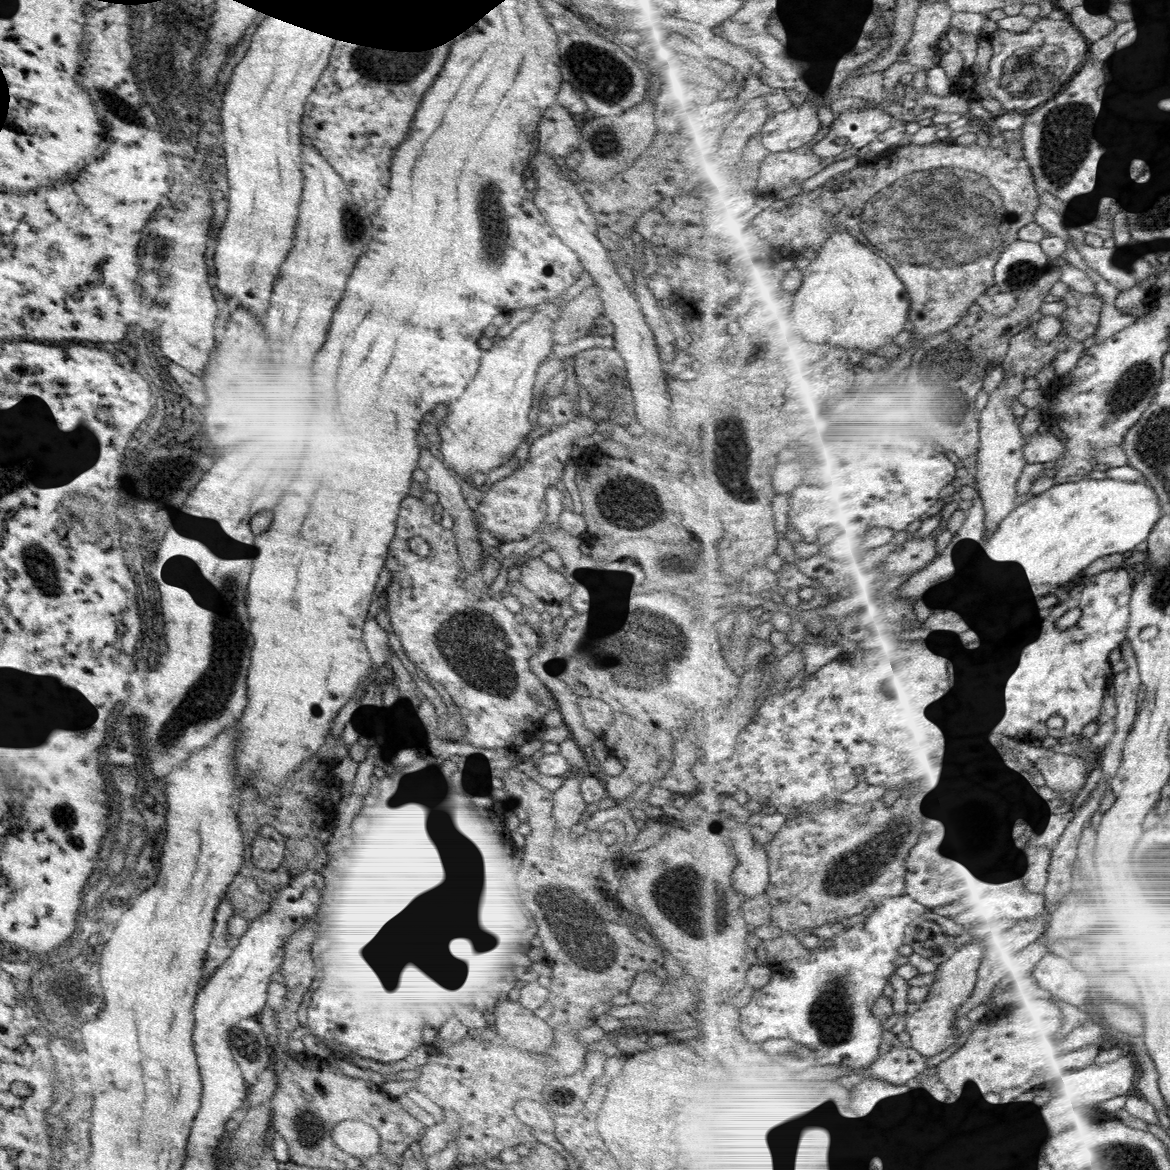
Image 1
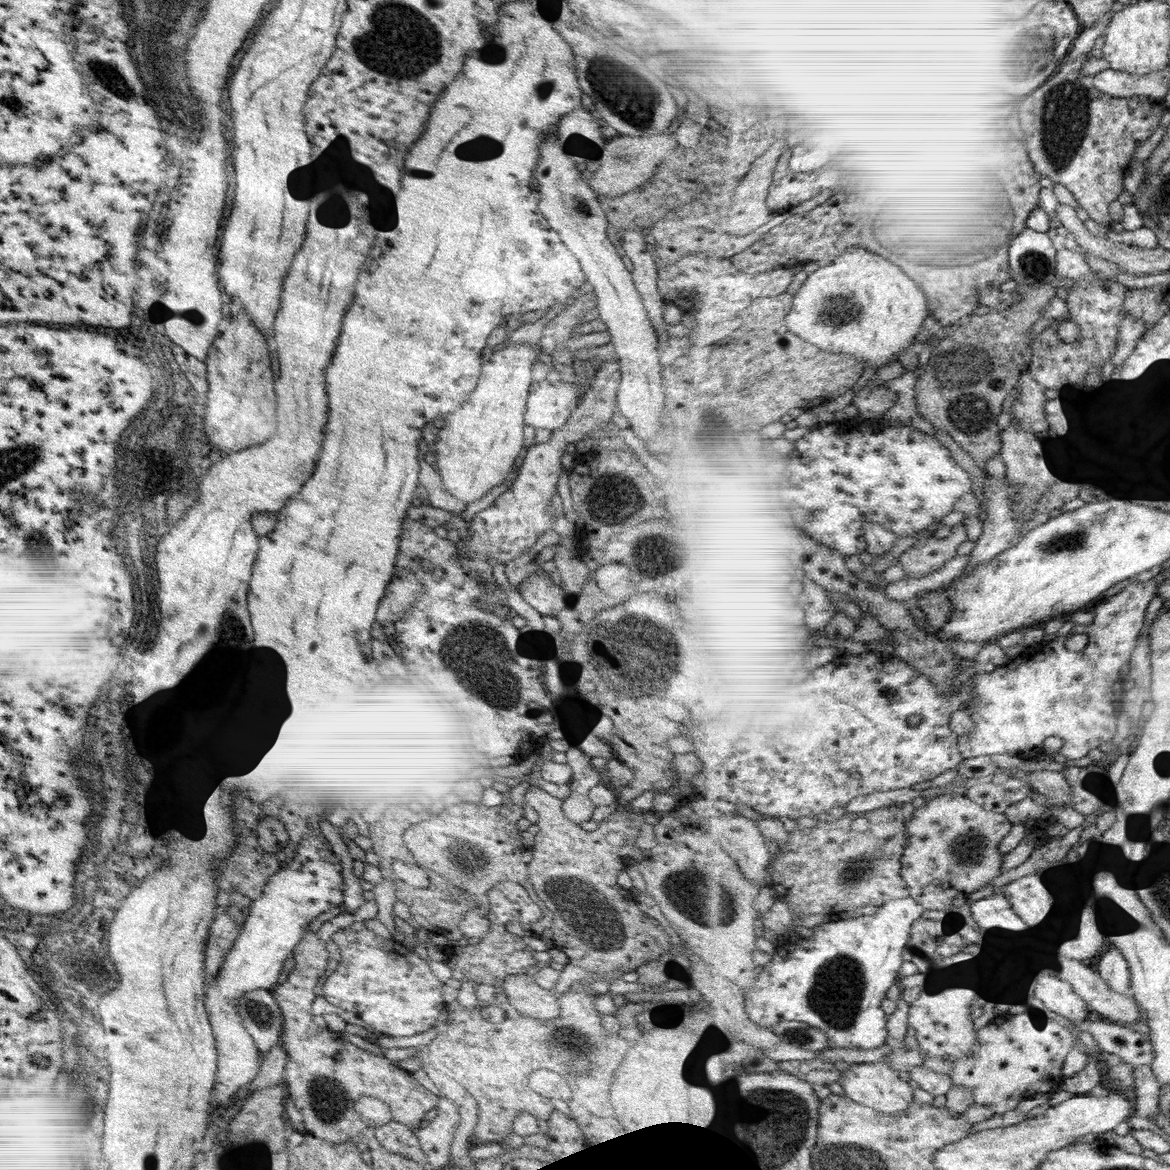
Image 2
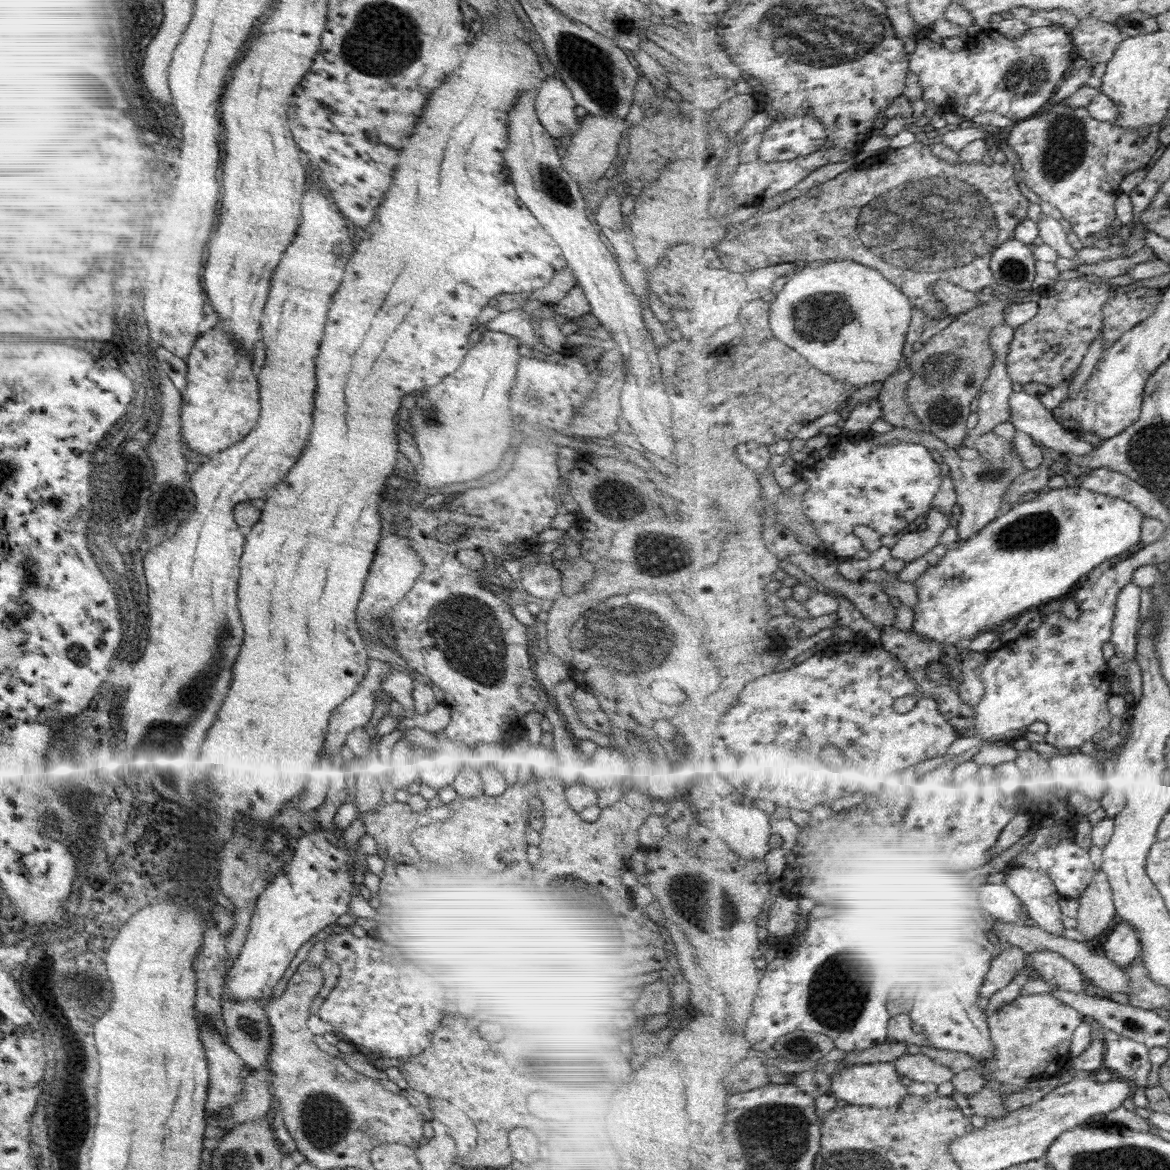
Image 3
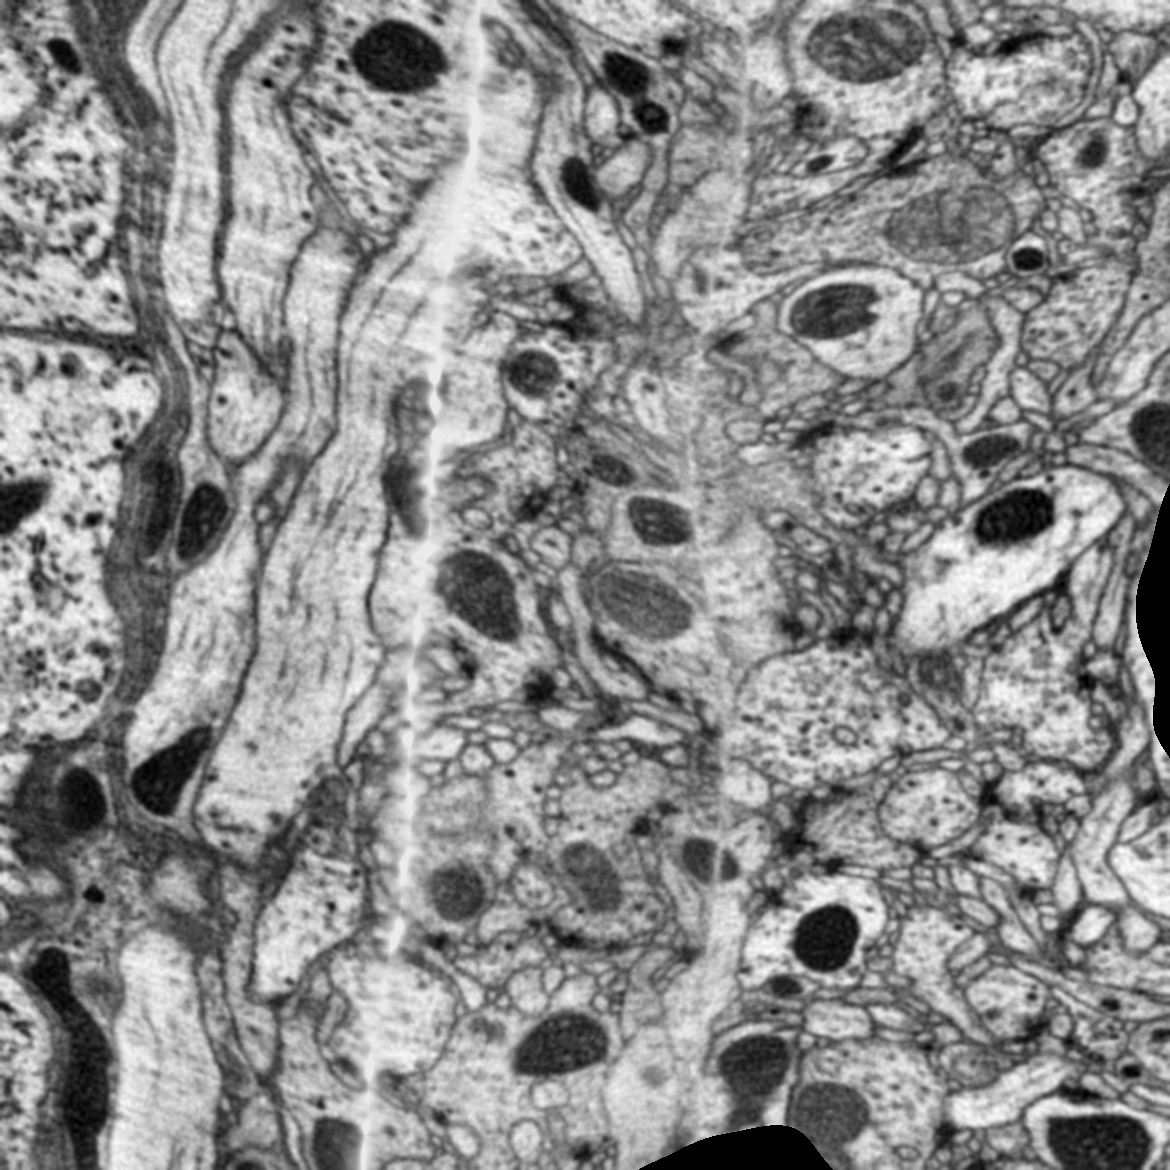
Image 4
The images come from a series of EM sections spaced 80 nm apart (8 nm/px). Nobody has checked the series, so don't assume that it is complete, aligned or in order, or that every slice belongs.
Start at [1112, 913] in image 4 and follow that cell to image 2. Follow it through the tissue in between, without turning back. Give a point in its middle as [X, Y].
[1113, 969]

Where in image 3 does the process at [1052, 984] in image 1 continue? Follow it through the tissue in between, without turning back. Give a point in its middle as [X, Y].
[1060, 972]

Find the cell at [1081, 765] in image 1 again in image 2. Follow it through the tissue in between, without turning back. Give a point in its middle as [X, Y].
[1054, 785]

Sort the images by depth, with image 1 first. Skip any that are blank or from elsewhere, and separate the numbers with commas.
1, 2, 3, 4

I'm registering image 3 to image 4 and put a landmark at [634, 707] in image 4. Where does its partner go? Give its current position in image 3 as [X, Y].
[604, 742]

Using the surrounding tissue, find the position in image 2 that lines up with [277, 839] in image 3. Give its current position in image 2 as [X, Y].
[275, 832]

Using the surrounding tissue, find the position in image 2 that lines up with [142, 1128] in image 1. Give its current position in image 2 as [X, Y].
[159, 1099]

